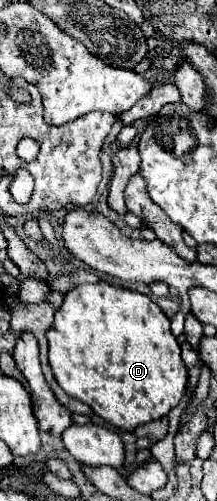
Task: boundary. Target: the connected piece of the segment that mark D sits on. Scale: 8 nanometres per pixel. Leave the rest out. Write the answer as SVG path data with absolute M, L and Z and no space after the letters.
M82 283L74 287L54 315L54 325L48 331L50 367L58 385L74 399L86 403L106 423L134 431L142 423L162 419L174 409L188 383L188 369L180 357L180 343L170 331L170 319L162 309L138 291L114 287L108 283Z

